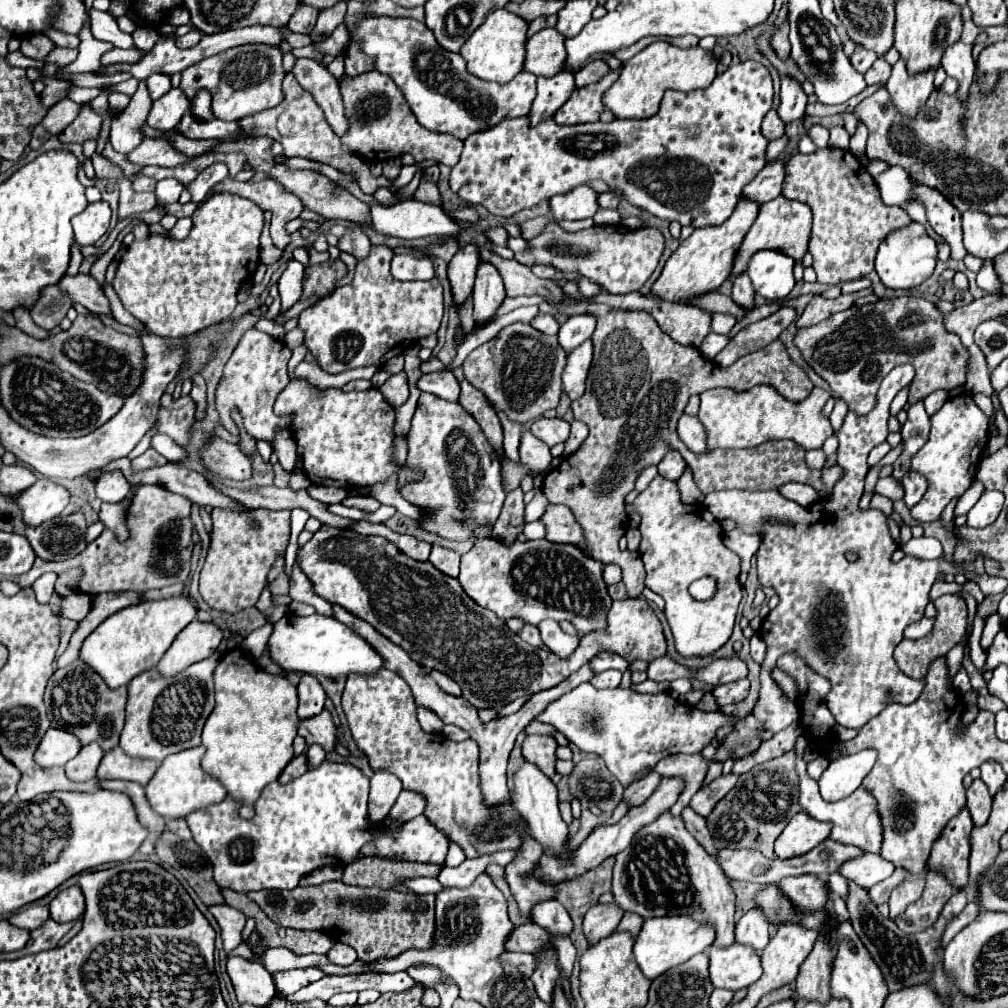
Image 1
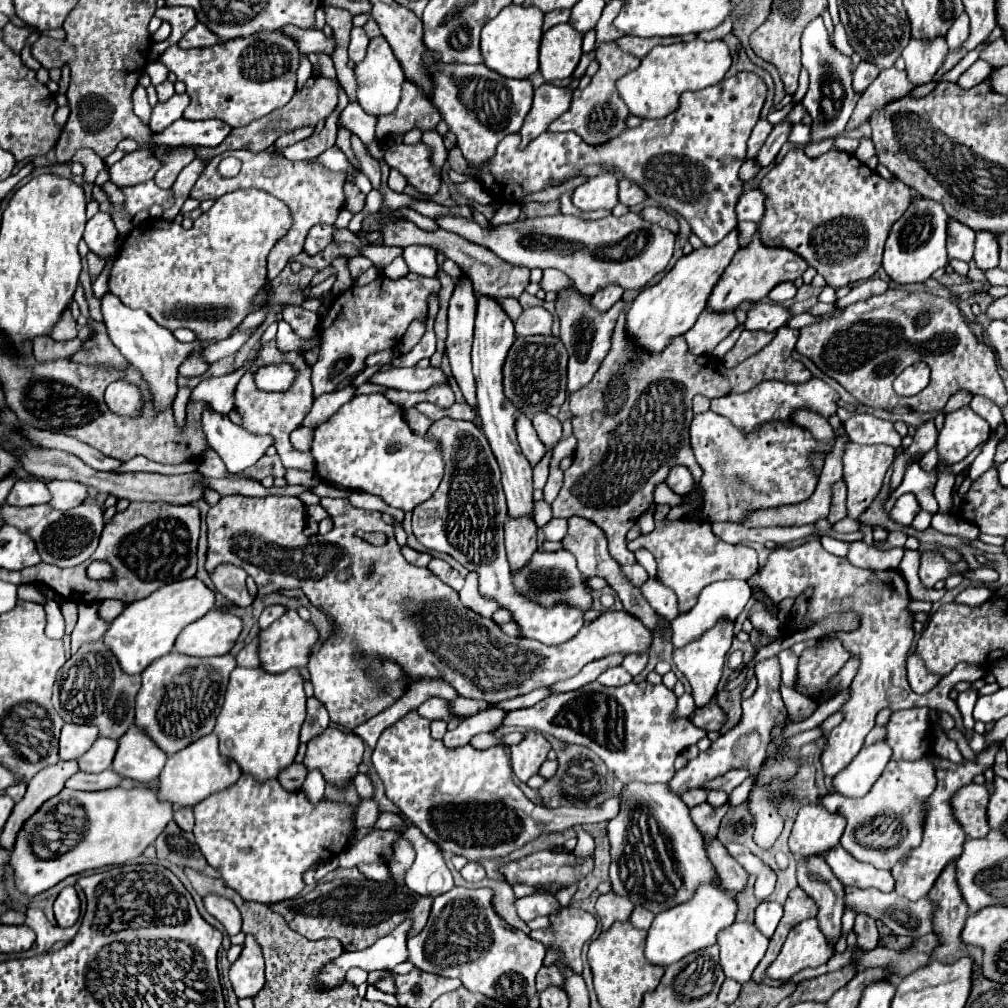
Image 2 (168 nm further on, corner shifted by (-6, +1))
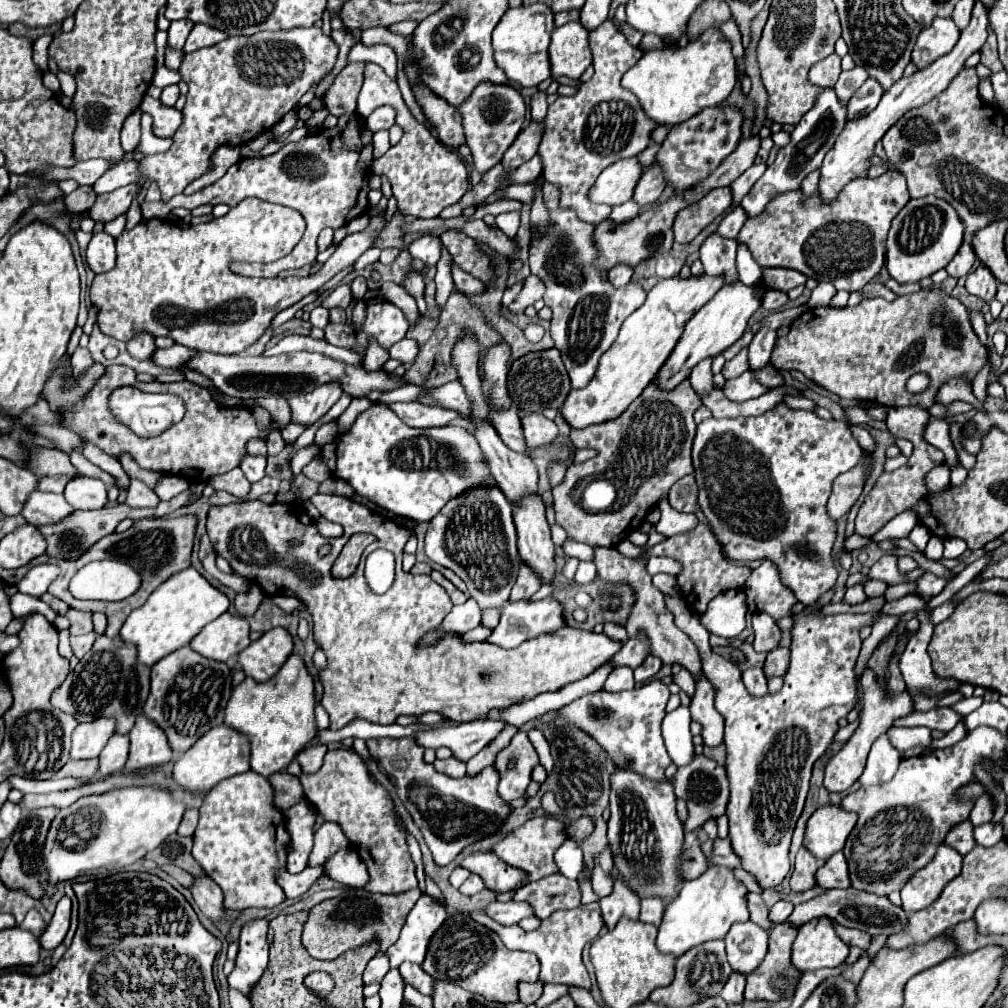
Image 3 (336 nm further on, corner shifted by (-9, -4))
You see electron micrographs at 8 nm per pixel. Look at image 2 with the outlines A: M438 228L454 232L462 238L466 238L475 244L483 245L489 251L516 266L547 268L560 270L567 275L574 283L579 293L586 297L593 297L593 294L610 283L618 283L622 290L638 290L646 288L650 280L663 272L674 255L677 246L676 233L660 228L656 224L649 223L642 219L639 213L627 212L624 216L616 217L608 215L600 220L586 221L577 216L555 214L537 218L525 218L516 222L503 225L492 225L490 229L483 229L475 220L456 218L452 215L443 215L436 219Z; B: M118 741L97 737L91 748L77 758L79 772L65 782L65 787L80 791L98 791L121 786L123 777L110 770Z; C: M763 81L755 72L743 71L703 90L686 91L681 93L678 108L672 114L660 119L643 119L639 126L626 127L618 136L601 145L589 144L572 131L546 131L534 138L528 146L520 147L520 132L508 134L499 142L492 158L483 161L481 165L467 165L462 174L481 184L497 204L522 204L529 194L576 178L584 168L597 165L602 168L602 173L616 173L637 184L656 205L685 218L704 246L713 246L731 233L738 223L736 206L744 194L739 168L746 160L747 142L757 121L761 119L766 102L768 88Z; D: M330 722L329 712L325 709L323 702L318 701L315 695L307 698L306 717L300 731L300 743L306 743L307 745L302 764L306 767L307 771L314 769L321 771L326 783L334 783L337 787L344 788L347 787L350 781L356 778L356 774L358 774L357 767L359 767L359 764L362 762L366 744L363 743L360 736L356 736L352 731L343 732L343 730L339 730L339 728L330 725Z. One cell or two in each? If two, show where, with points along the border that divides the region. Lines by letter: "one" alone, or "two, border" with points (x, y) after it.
A: one
B: two, border (109, 768), (107, 767), (97, 772), (79, 771)
C: one
D: two, border (330, 725), (318, 734), (306, 743)

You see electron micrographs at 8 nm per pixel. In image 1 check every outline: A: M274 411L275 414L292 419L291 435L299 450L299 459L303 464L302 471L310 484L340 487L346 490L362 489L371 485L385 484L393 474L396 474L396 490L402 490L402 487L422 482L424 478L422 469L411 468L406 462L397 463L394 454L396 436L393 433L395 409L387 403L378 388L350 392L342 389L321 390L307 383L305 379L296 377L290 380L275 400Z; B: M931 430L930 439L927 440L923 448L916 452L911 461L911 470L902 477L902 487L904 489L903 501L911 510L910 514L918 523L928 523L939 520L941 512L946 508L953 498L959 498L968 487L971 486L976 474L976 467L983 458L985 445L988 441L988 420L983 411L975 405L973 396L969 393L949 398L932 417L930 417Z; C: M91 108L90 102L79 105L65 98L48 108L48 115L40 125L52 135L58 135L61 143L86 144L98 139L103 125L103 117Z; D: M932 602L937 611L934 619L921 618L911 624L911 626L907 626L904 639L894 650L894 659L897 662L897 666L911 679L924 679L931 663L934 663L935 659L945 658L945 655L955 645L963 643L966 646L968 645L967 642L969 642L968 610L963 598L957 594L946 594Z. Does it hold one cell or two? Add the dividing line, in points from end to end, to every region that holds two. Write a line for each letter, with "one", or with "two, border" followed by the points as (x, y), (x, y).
A: one
B: two, border (911, 470), (922, 474), (927, 482), (926, 490), (911, 509)
C: two, border (81, 105), (74, 118), (59, 135)
D: two, border (934, 619), (930, 631), (923, 636), (913, 639), (905, 637)

